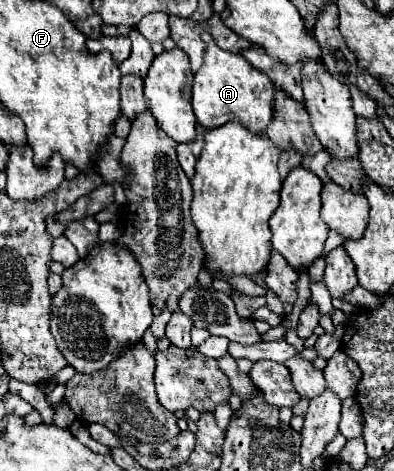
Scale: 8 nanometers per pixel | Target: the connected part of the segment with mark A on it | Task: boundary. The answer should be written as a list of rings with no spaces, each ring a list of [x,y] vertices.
[[[203,32],[201,40],[205,42],[205,56],[201,68],[193,74],[193,110],[199,124],[209,130],[237,118],[251,132],[263,132],[273,118],[273,82],[241,54],[221,50],[209,32]]]

